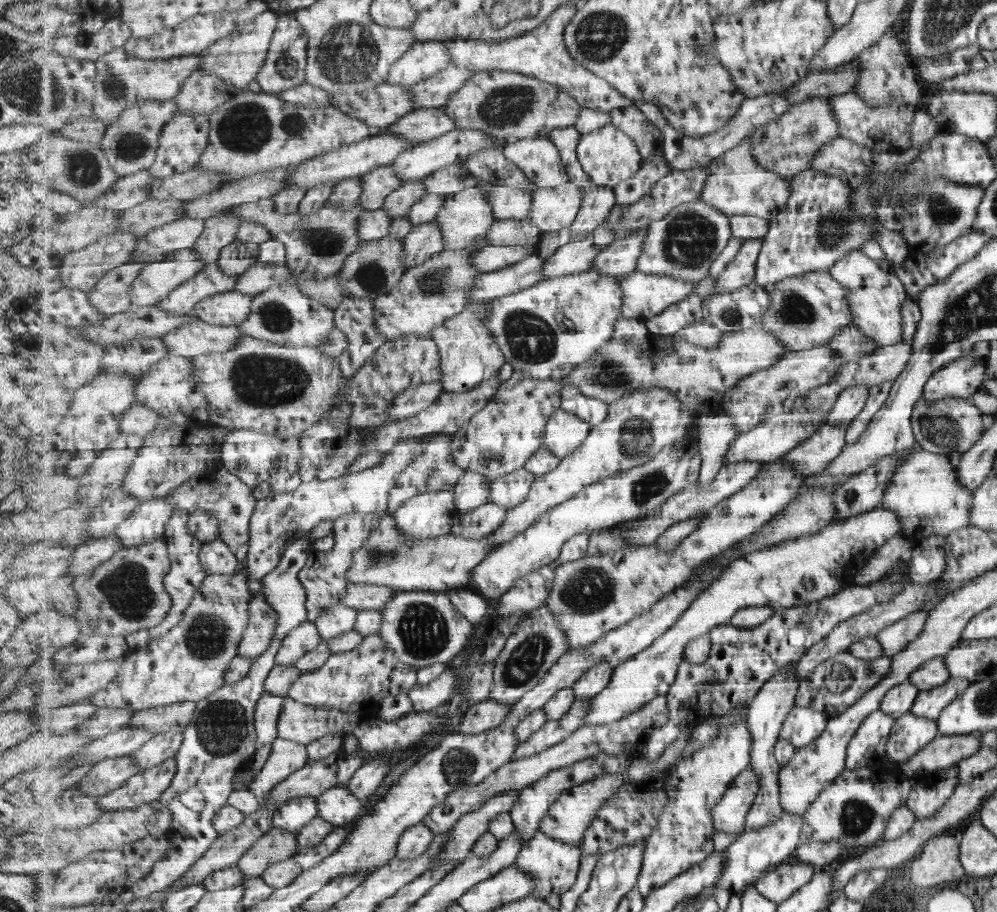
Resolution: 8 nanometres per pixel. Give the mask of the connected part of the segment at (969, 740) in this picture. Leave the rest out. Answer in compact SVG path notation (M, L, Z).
M951 735L936 736L905 762L896 765L905 778L913 777L955 766L961 759L977 754L980 750L980 736Z

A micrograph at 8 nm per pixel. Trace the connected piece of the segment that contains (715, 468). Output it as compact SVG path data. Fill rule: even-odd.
M706 411L702 415L697 415L697 419L699 428L697 437L699 438L699 451L702 455L702 469L698 484L706 486L706 484L713 484L717 476L720 475L719 471L724 468L725 456L740 432L736 429L734 416L727 411L722 411L719 414Z

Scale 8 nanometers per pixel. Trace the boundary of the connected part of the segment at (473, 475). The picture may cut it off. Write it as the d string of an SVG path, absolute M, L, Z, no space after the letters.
M477 471L465 472L455 486L455 506L459 513L466 513L490 502L491 483Z

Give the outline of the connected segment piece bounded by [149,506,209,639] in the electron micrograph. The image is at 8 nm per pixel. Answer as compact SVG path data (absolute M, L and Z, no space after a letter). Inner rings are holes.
M176 506L166 526L166 534L163 538L168 542L168 551L171 557L172 567L169 574L165 577L164 585L172 596L173 606L172 610L168 612L167 618L161 624L149 630L150 638L152 639L160 638L181 622L185 610L187 610L187 607L192 603L192 598L196 595L196 592L200 590L205 578L209 575L205 568L203 568L200 559L203 542L197 537L194 537L189 530L188 522L190 516L191 513Z

